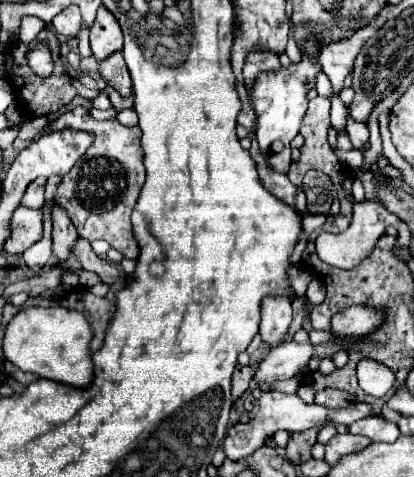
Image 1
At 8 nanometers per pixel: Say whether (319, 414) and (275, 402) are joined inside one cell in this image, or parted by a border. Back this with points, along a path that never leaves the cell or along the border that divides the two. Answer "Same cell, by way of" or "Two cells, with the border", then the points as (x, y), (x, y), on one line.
Same cell, by way of (297, 413)

